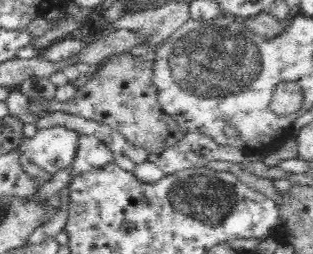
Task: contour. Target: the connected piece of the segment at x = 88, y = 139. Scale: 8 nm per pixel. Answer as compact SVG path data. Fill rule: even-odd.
M79 134L79 148L77 148L76 161L72 163L71 178L84 172L100 169L114 160L114 154L94 136Z

